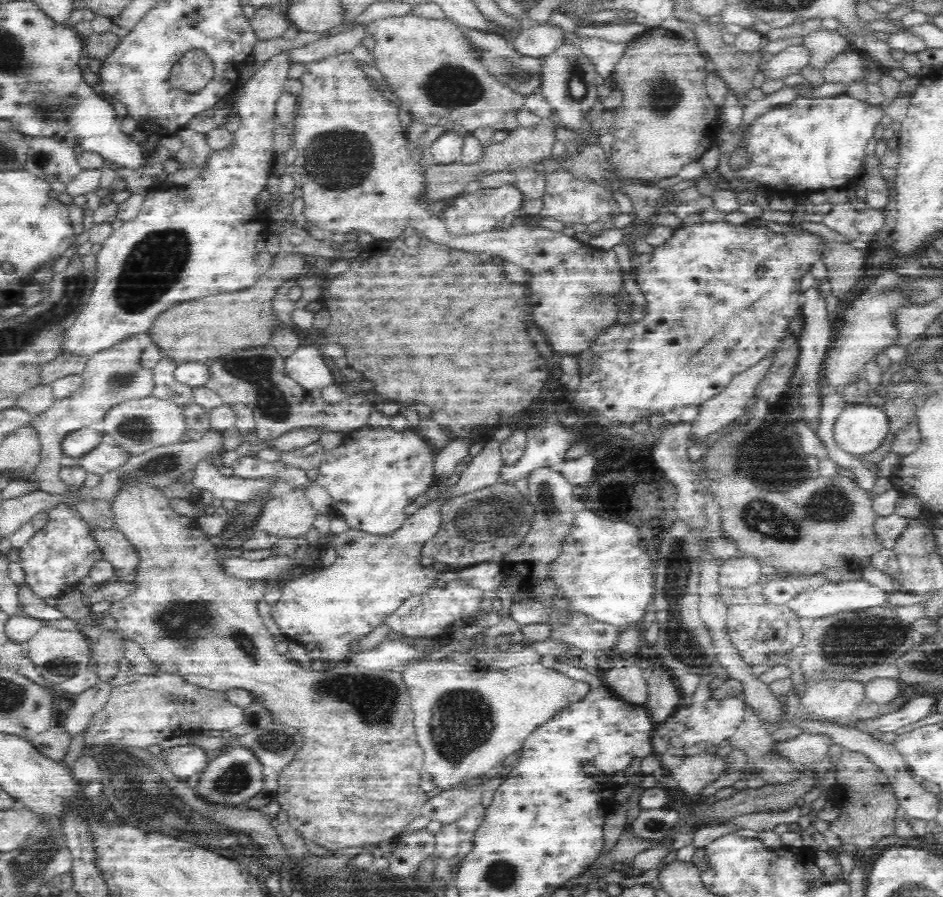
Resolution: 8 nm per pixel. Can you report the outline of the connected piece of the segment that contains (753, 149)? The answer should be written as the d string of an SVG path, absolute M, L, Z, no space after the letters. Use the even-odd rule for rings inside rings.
M846 93L833 98L811 98L801 95L794 102L782 104L758 117L749 127L750 132L731 134L726 126L719 136L724 139L718 169L727 180L746 178L769 187L794 190L824 191L847 188L856 184L864 172L866 144L872 140L878 124L886 114L881 106L855 100ZM736 152L747 156L742 168L735 168L732 156Z

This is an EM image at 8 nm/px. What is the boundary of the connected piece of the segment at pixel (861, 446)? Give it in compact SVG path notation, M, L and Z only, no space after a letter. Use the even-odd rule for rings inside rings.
M870 404L847 405L833 424L833 444L850 456L868 456L878 450L889 432L887 415Z

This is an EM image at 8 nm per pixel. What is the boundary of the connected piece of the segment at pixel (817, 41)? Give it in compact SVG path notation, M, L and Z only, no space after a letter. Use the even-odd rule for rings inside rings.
M820 28L817 32L804 37L801 46L809 53L808 66L822 70L835 59L844 56L850 39L841 31L827 31Z

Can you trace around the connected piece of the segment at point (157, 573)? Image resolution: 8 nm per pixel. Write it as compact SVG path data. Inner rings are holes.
M132 480L121 481L120 486L116 489L115 495L111 498L111 508L114 510L117 529L122 532L126 539L139 551L141 557L140 567L137 568L136 574L133 575L139 582L140 589L127 600L115 602L110 605L108 614L116 619L120 631L126 635L127 640L132 641L141 649L149 662L159 670L175 674L182 679L184 684L189 684L194 688L201 690L211 690L212 692L225 693L227 690L244 690L248 692L258 704L267 712L272 724L279 724L288 728L295 728L301 738L301 744L296 749L292 760L288 761L279 772L279 786L275 798L280 805L280 810L284 810L288 815L287 823L300 835L304 842L318 844L331 852L340 852L346 848L354 846L372 846L383 840L393 840L397 842L404 835L408 835L410 823L416 818L422 817L424 806L429 802L425 792L418 786L421 781L418 778L418 770L422 768L422 750L416 744L414 738L414 712L410 706L408 698L408 689L403 681L403 674L398 672L384 672L384 670L354 669L352 667L333 666L324 672L315 672L311 668L306 668L294 662L288 656L280 655L276 652L276 640L258 615L256 602L263 599L268 588L268 582L250 582L240 581L228 577L224 570L216 567L214 560L220 557L217 548L211 544L206 534L202 534L197 526L194 526L193 520L186 516L181 516L174 512L169 505L169 498L161 491L158 485L146 483L144 481Z

